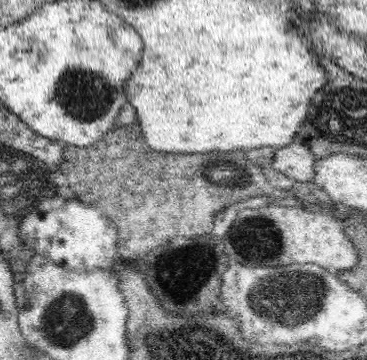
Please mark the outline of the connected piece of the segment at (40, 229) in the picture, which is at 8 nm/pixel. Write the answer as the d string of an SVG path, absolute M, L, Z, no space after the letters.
M53 197L43 199L33 206L18 225L18 236L24 245L29 245L36 255L47 255L53 263L63 269L95 270L114 268L117 257L117 226L115 222L99 208L87 206L78 198Z

